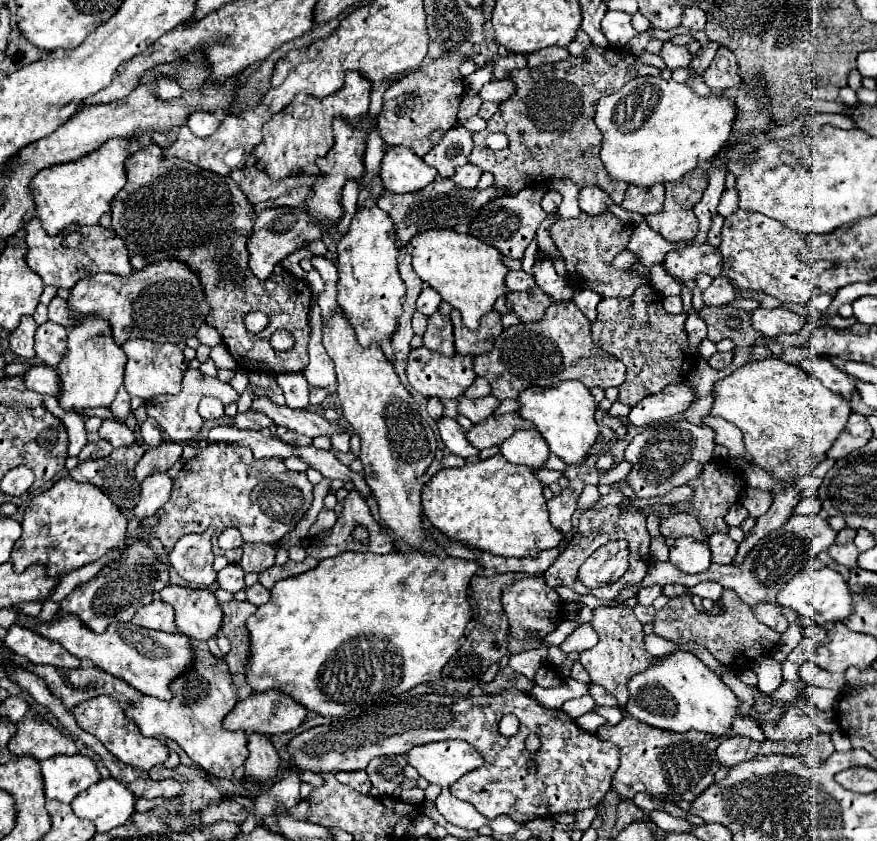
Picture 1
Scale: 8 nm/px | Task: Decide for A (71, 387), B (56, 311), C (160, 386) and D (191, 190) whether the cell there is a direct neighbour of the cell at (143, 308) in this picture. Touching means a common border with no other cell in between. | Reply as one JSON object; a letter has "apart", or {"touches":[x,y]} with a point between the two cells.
{"A":{"touches":[104,319]},"B":{"touches":[71,311]},"C":{"touches":[150,340]},"D":{"touches":[196,273]}}

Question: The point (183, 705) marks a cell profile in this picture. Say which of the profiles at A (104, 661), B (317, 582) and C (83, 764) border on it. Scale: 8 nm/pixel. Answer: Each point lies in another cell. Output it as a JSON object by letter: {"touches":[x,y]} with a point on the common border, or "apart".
{"A":{"touches":[173,681]},"B":{"touches":[229,729]},"C":"apart"}

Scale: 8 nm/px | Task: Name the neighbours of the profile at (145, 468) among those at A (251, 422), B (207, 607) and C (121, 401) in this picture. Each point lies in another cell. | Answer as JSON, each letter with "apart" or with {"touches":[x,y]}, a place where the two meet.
{"A":"apart","B":"apart","C":"apart"}

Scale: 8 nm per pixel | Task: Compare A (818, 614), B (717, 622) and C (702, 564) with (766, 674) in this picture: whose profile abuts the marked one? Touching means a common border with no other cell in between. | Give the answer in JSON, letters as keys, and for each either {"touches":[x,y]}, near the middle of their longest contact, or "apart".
{"A":"apart","B":{"touches":[759,658]},"C":"apart"}

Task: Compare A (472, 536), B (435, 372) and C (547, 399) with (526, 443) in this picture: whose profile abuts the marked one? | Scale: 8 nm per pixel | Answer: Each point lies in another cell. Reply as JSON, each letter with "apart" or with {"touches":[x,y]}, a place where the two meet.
{"A":{"touches":[515,463]},"B":"apart","C":{"touches":[543,437]}}

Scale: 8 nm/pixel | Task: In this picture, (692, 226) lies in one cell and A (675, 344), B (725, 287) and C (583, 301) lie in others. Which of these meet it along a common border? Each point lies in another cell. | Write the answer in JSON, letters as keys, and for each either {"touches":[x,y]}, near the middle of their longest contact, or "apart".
{"A":"apart","B":"apart","C":"apart"}

